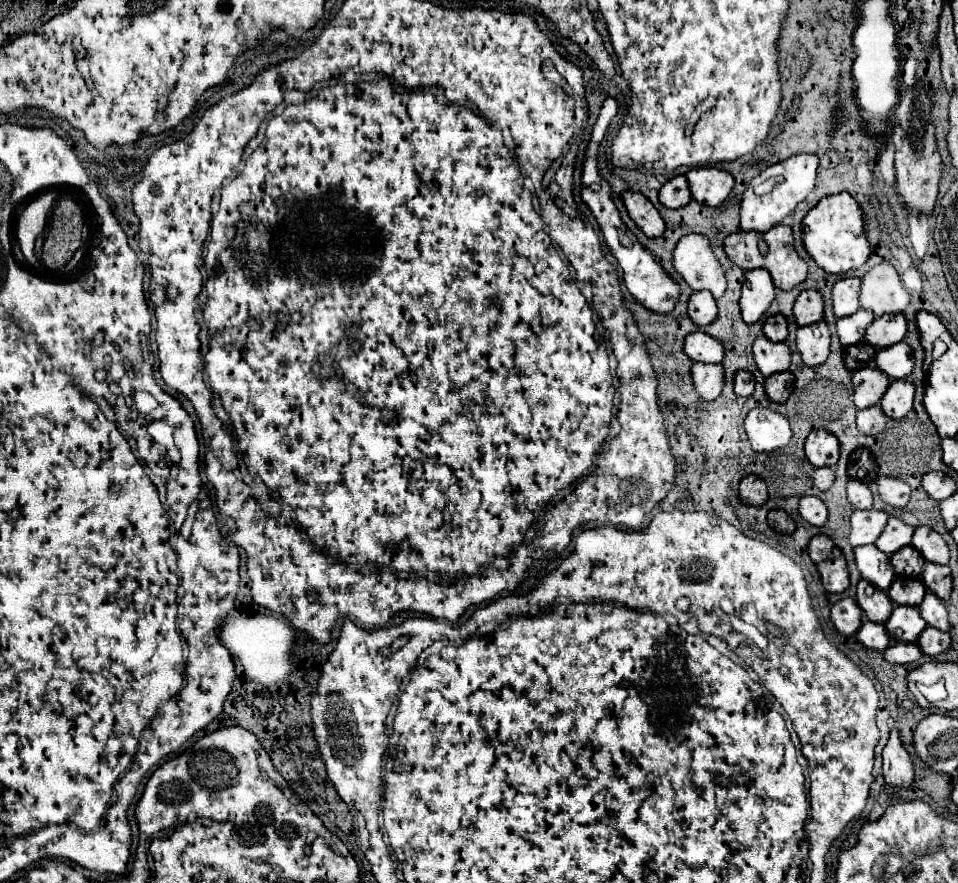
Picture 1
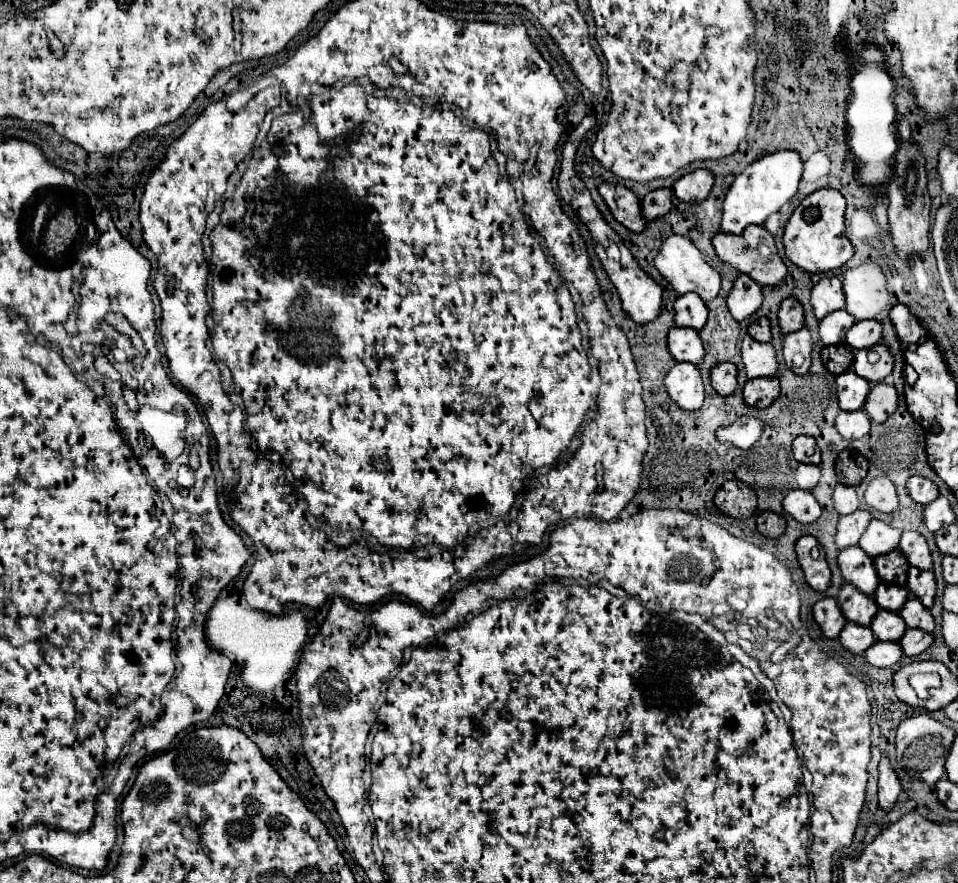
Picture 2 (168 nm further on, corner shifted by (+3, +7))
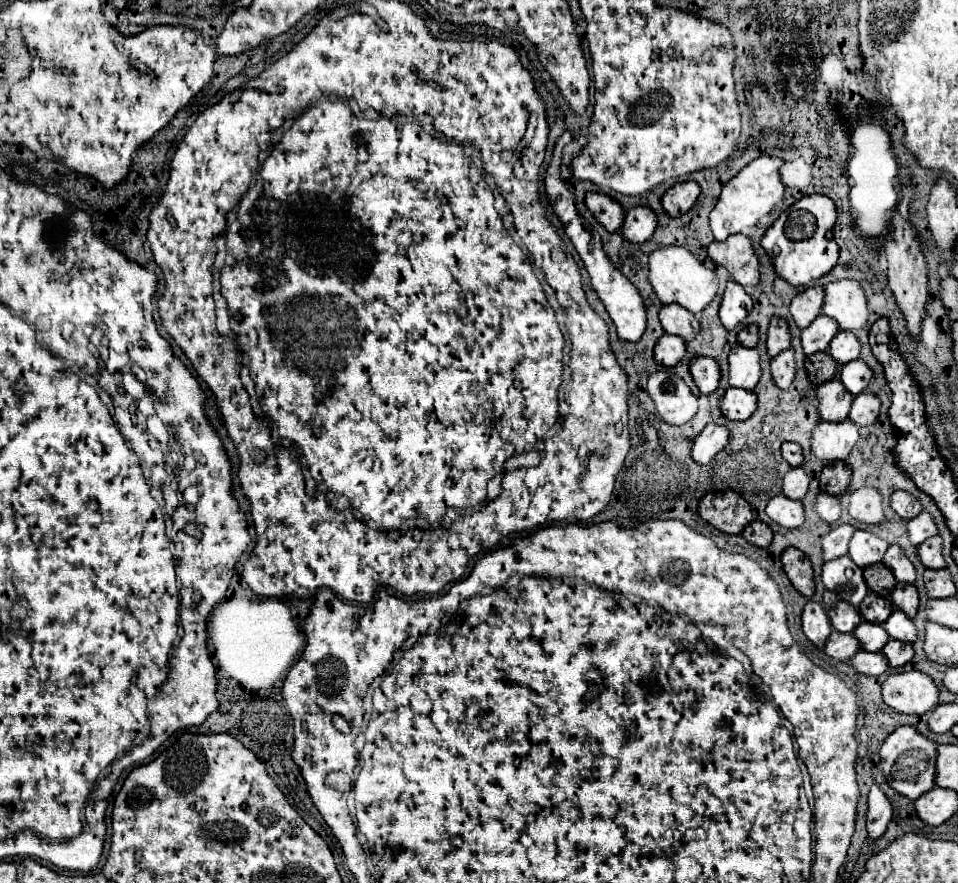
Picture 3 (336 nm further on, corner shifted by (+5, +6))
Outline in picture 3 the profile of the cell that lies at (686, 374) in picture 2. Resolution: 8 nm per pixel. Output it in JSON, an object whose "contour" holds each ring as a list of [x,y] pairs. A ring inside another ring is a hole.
{"contour":[[[667,368],[651,374],[647,390],[667,424],[681,426],[697,414],[697,398],[691,394],[687,384]]]}

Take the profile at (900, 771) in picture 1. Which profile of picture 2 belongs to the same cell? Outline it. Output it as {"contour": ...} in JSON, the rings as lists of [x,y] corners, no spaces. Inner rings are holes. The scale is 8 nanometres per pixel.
{"contour":[[[883,755],[879,763],[879,807],[885,813],[891,811],[899,795],[901,795],[901,783],[897,779],[897,773],[891,769],[887,755]]]}

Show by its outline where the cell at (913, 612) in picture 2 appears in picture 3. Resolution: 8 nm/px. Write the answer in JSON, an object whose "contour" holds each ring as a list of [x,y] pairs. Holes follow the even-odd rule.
{"contour":[[[895,610],[887,622],[885,622],[885,630],[889,632],[891,638],[901,640],[901,642],[915,642],[917,640],[917,628],[915,622],[903,614],[903,610]]]}

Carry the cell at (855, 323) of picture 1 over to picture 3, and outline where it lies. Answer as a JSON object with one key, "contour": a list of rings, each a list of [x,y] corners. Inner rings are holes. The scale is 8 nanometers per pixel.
{"contour":[[[817,316],[811,326],[807,326],[801,332],[801,342],[803,342],[803,352],[805,354],[815,354],[823,352],[829,348],[831,340],[839,332],[839,324],[835,324],[835,318],[831,316]]]}

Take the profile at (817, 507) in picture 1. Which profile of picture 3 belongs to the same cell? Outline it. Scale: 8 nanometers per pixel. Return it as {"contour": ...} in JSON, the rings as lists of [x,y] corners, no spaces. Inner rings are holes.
{"contour":[[[783,494],[775,496],[767,504],[767,516],[785,528],[799,528],[805,522],[805,508],[799,500],[791,500]]]}

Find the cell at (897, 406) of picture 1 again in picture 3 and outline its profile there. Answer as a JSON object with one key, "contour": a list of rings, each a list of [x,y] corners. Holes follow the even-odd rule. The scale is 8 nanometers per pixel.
{"contour":[[[863,392],[863,394],[857,394],[857,398],[851,406],[851,412],[849,412],[849,420],[855,422],[857,426],[875,424],[879,418],[879,410],[881,410],[879,396]]]}

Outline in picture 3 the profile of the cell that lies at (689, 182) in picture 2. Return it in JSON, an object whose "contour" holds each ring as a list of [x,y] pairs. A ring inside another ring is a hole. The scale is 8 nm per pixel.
{"contour":[[[687,180],[687,182],[681,182],[681,184],[675,184],[673,188],[669,188],[665,194],[663,194],[663,208],[667,210],[667,214],[671,216],[679,216],[679,214],[685,214],[693,204],[695,200],[699,198],[701,194],[701,188],[697,182],[693,180]]]}

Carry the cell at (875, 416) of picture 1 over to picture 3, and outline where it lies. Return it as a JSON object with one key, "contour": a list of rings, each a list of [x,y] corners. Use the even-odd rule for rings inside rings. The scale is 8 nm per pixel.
{"contour":[[[851,420],[845,422],[819,422],[813,430],[813,450],[827,462],[845,460],[859,440],[859,426]]]}

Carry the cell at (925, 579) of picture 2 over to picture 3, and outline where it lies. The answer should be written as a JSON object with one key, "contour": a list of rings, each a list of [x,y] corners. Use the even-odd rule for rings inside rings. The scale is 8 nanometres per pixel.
{"contour":[[[899,582],[891,594],[891,602],[897,608],[901,608],[905,614],[909,614],[909,618],[915,618],[915,614],[919,610],[919,592],[917,592],[915,584]]]}

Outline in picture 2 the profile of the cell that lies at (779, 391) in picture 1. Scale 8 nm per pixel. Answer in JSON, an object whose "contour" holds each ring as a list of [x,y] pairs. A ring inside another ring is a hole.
{"contour":[[[773,377],[751,379],[743,387],[743,401],[745,401],[745,405],[757,407],[757,409],[769,407],[775,401],[777,395],[779,395],[779,381],[773,379]]]}

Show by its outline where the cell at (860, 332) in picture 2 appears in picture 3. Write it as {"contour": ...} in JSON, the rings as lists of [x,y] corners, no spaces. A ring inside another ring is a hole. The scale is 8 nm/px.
{"contour":[[[839,332],[829,348],[829,354],[839,362],[847,364],[851,360],[857,360],[861,354],[861,342],[853,332]]]}

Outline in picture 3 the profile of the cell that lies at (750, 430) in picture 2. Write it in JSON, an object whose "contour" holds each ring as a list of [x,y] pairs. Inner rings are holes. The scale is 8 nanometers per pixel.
{"contour":[[[707,424],[705,430],[693,440],[693,448],[691,448],[691,456],[695,462],[699,464],[707,464],[713,460],[713,456],[717,452],[721,452],[731,440],[731,434],[725,426],[717,426],[717,424]]]}

